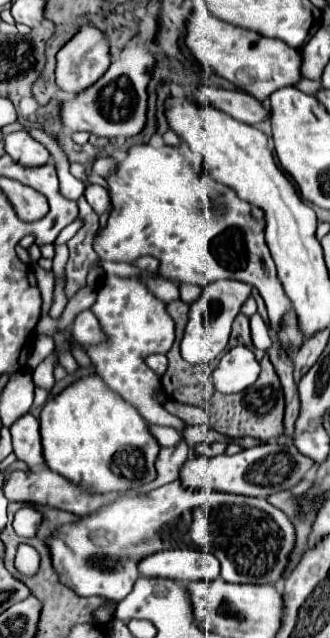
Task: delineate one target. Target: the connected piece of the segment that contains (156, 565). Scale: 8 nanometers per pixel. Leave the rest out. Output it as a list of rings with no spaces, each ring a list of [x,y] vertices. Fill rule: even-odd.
[[[166,550],[156,552],[138,564],[146,578],[170,578],[180,582],[216,580],[220,576],[220,562],[210,552],[202,550]]]

